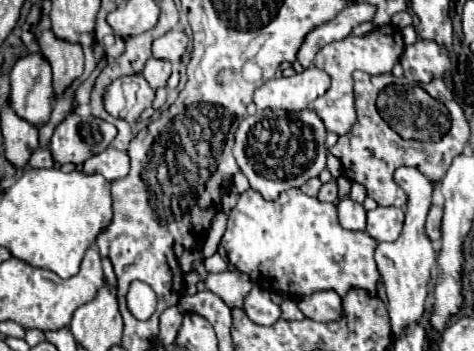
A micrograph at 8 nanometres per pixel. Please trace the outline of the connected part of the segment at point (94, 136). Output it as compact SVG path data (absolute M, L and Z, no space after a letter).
M70 113L56 129L54 129L54 135L50 139L50 153L54 157L56 163L64 165L64 163L84 163L88 157L104 151L112 139L116 137L116 127L108 121L102 121L102 119L96 119L96 117L86 117L82 119L80 115L76 113Z

